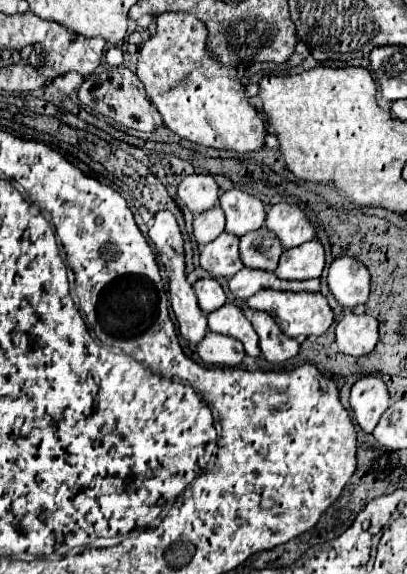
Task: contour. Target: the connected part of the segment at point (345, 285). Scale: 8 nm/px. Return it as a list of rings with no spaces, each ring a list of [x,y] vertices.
[[[337,258],[329,266],[327,284],[335,300],[343,308],[357,308],[369,298],[369,272],[353,258]]]

